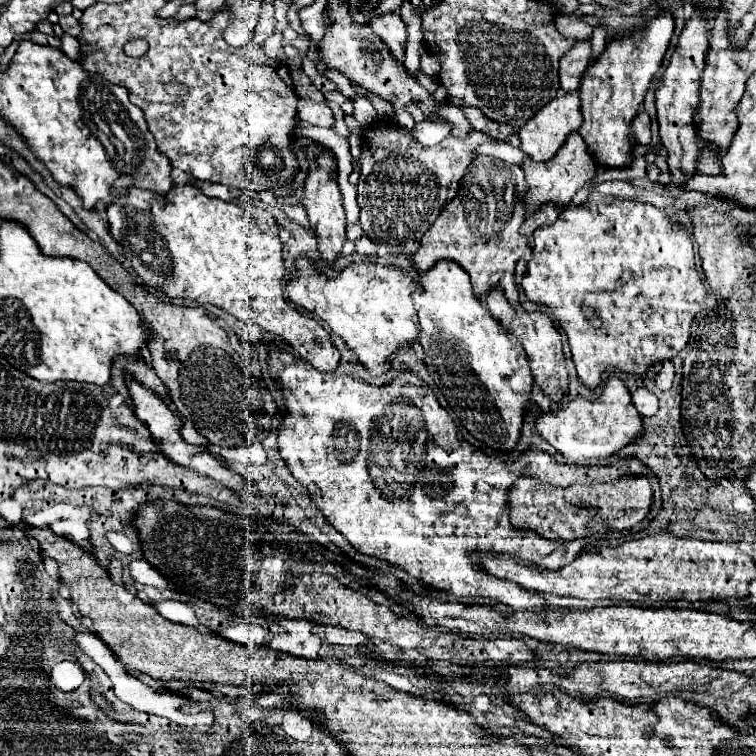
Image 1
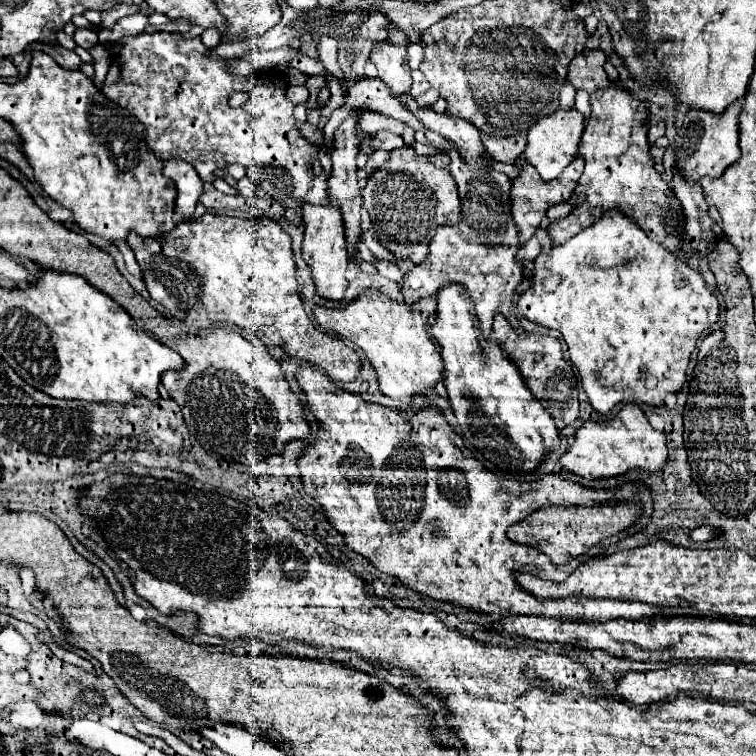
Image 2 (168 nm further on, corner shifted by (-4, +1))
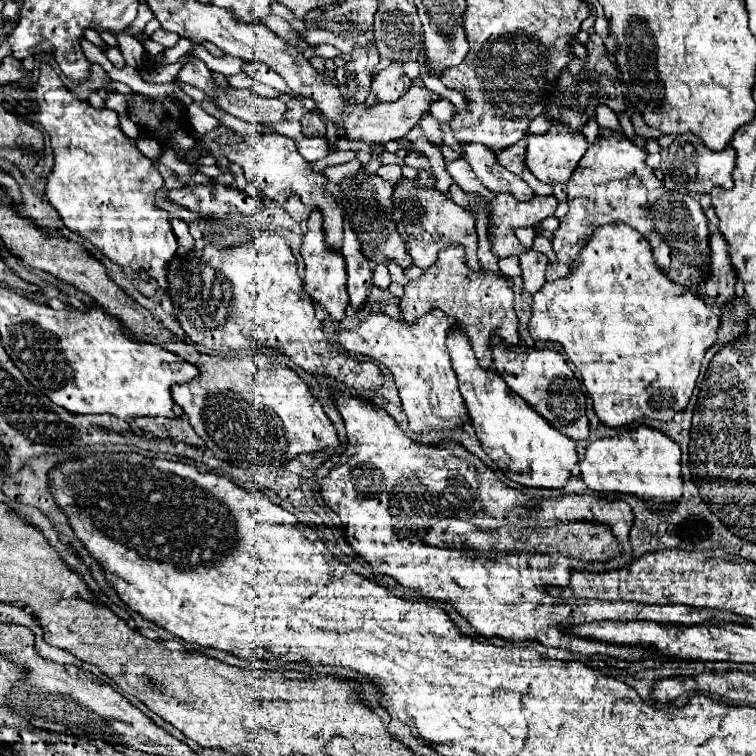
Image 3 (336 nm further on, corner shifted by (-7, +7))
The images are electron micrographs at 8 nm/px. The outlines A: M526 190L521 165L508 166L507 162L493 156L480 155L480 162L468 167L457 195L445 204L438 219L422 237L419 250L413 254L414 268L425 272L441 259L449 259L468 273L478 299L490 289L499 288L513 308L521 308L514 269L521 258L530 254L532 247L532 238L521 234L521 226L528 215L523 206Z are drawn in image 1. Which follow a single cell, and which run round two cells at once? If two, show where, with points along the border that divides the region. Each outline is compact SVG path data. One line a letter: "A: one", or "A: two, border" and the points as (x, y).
A: one

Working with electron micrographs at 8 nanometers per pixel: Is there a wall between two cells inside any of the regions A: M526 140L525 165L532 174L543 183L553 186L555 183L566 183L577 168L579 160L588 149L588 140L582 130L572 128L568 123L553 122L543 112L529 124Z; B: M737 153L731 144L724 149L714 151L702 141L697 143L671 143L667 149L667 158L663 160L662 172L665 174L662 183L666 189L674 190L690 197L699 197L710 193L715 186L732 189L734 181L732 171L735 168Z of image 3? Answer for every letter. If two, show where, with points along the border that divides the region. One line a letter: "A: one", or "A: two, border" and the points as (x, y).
A: two, border (554, 122), (542, 133), (528, 134)
B: one

